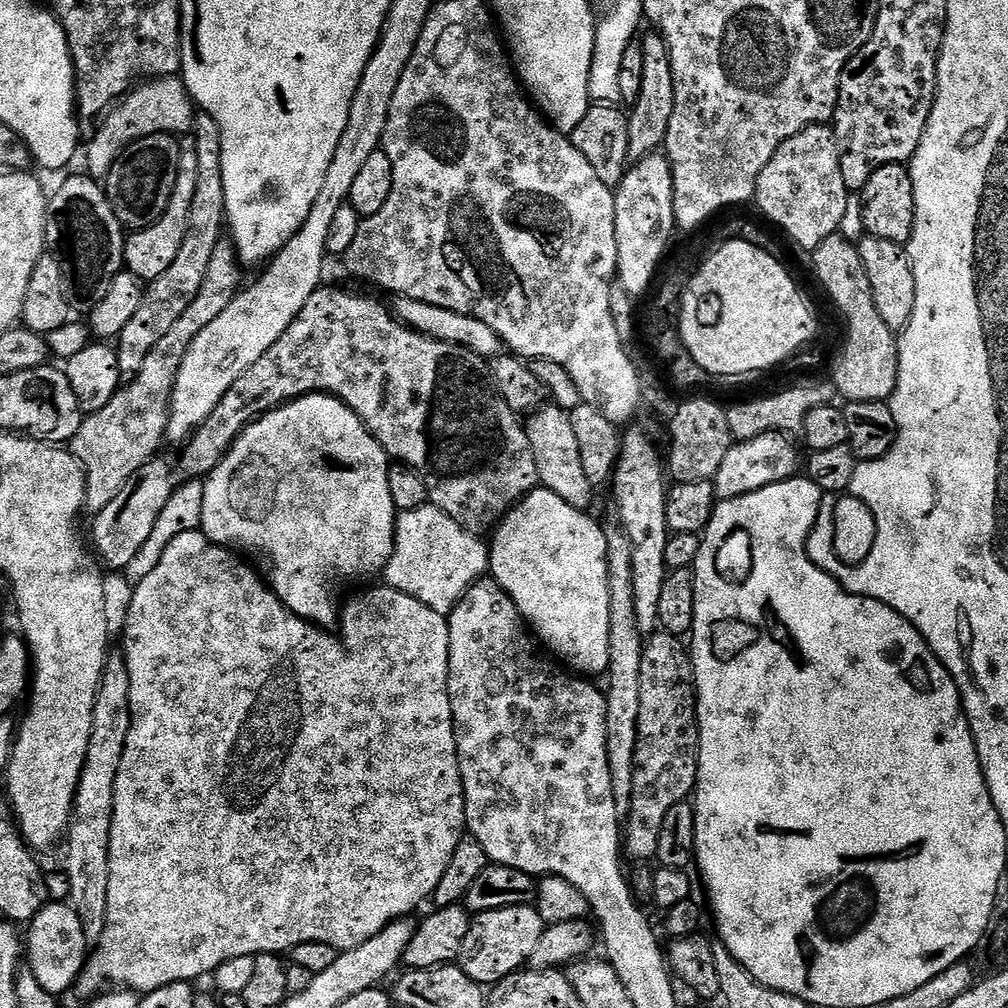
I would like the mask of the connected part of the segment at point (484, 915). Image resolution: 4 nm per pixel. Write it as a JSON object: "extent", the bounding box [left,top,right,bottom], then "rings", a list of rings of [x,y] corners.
{"extent":[458,904,545,986],"rings":[[[530,904],[479,913],[468,925],[466,942],[462,942],[458,957],[458,967],[481,986],[494,985],[502,978],[521,971],[531,961],[545,927],[544,919]]]}

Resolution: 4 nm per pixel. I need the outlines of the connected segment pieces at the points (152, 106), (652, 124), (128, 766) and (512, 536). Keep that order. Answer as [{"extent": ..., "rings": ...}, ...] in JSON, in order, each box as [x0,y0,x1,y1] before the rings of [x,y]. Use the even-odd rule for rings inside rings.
[{"extent":[87,75,197,181],"rings":[[[179,75],[148,78],[137,83],[132,91],[99,121],[95,134],[87,141],[87,175],[93,180],[103,181],[114,166],[116,159],[138,138],[146,138],[150,134],[162,134],[163,132],[191,133],[193,120],[197,113],[194,101],[188,94],[188,87],[184,85]]]},{"extent":[628,35,674,162],"rings":[[[651,35],[642,40],[642,94],[638,94],[638,102],[631,105],[628,117],[628,155],[636,162],[655,153],[663,145],[670,117],[674,114],[674,74],[670,66],[670,50],[663,36]]]},{"extent":[78,530,466,998],"rings":[[[197,530],[197,531],[194,531],[194,532],[188,532],[188,533],[182,533],[182,534],[180,534],[180,535],[178,535],[178,537],[176,537],[176,538],[174,538],[174,540],[173,540],[173,541],[172,541],[172,542],[170,542],[170,544],[169,544],[169,546],[168,546],[168,547],[166,547],[166,550],[165,550],[165,552],[164,552],[164,553],[163,553],[163,554],[162,554],[162,558],[161,558],[161,561],[160,561],[160,562],[158,562],[158,566],[155,566],[155,568],[154,568],[154,570],[153,570],[153,571],[151,571],[151,573],[150,573],[150,574],[149,574],[149,575],[147,575],[147,577],[146,577],[146,578],[144,578],[144,579],[143,579],[143,580],[142,580],[142,581],[141,581],[141,582],[139,582],[139,583],[137,583],[137,584],[136,584],[136,585],[135,585],[135,588],[134,588],[134,590],[136,590],[136,593],[134,593],[134,594],[133,594],[133,596],[132,596],[132,601],[130,601],[130,602],[129,602],[129,604],[128,604],[128,617],[126,617],[126,618],[125,618],[125,620],[124,620],[124,649],[122,649],[122,655],[123,655],[123,658],[124,658],[124,661],[125,661],[125,662],[126,662],[126,666],[127,666],[127,667],[128,667],[128,673],[129,673],[129,674],[130,674],[130,714],[131,714],[131,715],[132,715],[132,725],[131,725],[131,726],[130,726],[130,734],[129,734],[129,735],[128,735],[128,737],[127,737],[127,738],[126,738],[126,750],[125,750],[125,751],[124,751],[124,753],[123,753],[123,754],[122,754],[122,766],[118,766],[118,774],[117,774],[117,782],[116,782],[116,783],[115,783],[115,784],[114,784],[114,806],[113,806],[113,826],[112,826],[112,829],[111,829],[111,830],[110,830],[110,846],[109,846],[109,864],[110,864],[110,882],[109,882],[109,901],[108,901],[108,903],[107,903],[107,904],[106,904],[106,922],[105,922],[105,932],[104,932],[104,933],[103,933],[103,934],[102,934],[102,936],[101,936],[101,938],[100,938],[100,940],[99,940],[99,941],[97,941],[97,942],[96,942],[96,943],[95,943],[95,944],[94,944],[94,947],[93,947],[93,948],[92,948],[92,949],[91,949],[91,952],[90,952],[90,955],[89,955],[89,957],[88,957],[88,959],[87,959],[87,961],[86,961],[86,963],[85,963],[85,965],[84,965],[84,970],[83,970],[83,972],[81,972],[81,973],[80,973],[80,978],[79,978],[79,981],[78,981],[78,989],[79,989],[79,988],[80,988],[80,992],[81,992],[81,994],[82,994],[82,995],[84,995],[84,996],[86,996],[86,998],[92,998],[92,997],[94,997],[94,996],[96,996],[96,995],[97,995],[97,994],[99,994],[99,993],[101,993],[101,992],[103,992],[103,991],[105,991],[105,989],[107,989],[107,988],[108,988],[108,987],[109,987],[109,986],[111,986],[111,987],[112,987],[112,988],[113,988],[113,989],[116,989],[116,990],[131,990],[131,991],[134,991],[134,992],[139,992],[139,993],[141,993],[141,994],[143,994],[143,993],[146,993],[146,992],[153,992],[153,991],[154,991],[154,990],[158,990],[158,989],[159,989],[159,988],[161,988],[161,987],[162,987],[162,986],[170,986],[170,985],[171,985],[171,984],[173,984],[173,983],[174,983],[174,982],[182,982],[182,981],[183,981],[183,980],[187,980],[187,981],[189,981],[189,982],[196,982],[196,979],[198,979],[198,978],[199,978],[199,976],[204,976],[204,975],[206,975],[206,974],[207,974],[207,972],[208,972],[208,975],[209,975],[209,974],[212,974],[212,973],[215,973],[215,971],[216,971],[216,968],[217,968],[217,967],[218,967],[218,966],[222,966],[222,962],[230,962],[230,958],[246,958],[246,957],[247,957],[247,956],[255,956],[255,957],[257,957],[257,956],[259,956],[259,955],[260,955],[260,953],[262,953],[262,952],[275,952],[275,953],[277,953],[277,954],[288,954],[288,953],[291,953],[291,951],[292,951],[292,949],[293,949],[293,948],[297,948],[297,947],[298,947],[298,946],[302,946],[302,945],[303,945],[303,944],[305,944],[305,943],[306,943],[306,942],[326,942],[326,946],[334,946],[334,947],[335,947],[335,948],[336,948],[336,951],[337,951],[337,953],[341,953],[341,952],[345,952],[345,951],[346,951],[346,950],[354,950],[354,946],[362,946],[362,942],[370,942],[370,938],[374,938],[374,934],[378,934],[378,930],[386,930],[386,926],[387,926],[387,925],[388,925],[388,923],[390,923],[390,922],[391,922],[391,920],[402,920],[402,919],[405,919],[405,918],[408,918],[408,917],[411,917],[411,916],[412,916],[412,915],[413,915],[413,913],[412,913],[412,911],[414,911],[414,910],[415,910],[415,908],[416,908],[416,907],[418,907],[418,906],[419,906],[419,904],[420,904],[420,903],[422,903],[422,902],[423,902],[423,900],[425,900],[425,901],[427,901],[427,900],[428,900],[428,899],[429,899],[429,898],[430,898],[430,897],[431,897],[431,896],[432,896],[432,895],[433,895],[433,894],[434,894],[434,890],[435,890],[435,889],[436,889],[436,887],[437,887],[437,886],[438,886],[438,882],[442,882],[442,874],[446,874],[446,866],[450,866],[450,858],[451,858],[451,856],[453,856],[453,855],[454,855],[454,850],[455,850],[455,849],[456,849],[456,848],[457,848],[457,846],[458,846],[458,842],[459,842],[459,841],[460,841],[460,837],[461,837],[461,836],[463,836],[463,835],[465,835],[465,832],[466,832],[466,825],[465,825],[465,822],[464,822],[464,783],[463,783],[463,782],[462,782],[462,778],[461,778],[461,777],[460,777],[460,767],[459,767],[459,766],[458,766],[458,754],[457,754],[457,753],[456,753],[456,735],[455,735],[455,734],[454,734],[454,718],[453,718],[453,717],[452,717],[452,707],[451,707],[451,706],[450,706],[450,694],[449,694],[449,693],[448,693],[448,671],[449,671],[449,670],[450,670],[450,630],[449,630],[449,629],[448,629],[448,617],[447,617],[447,616],[443,616],[443,615],[442,615],[442,614],[438,614],[438,613],[437,613],[437,612],[435,612],[435,611],[434,611],[434,610],[430,610],[430,606],[422,606],[422,602],[418,602],[418,598],[410,598],[410,594],[402,594],[402,593],[401,593],[401,592],[399,592],[399,591],[398,591],[398,590],[394,590],[394,589],[393,589],[393,588],[390,588],[390,587],[387,587],[387,586],[381,586],[381,588],[372,588],[372,589],[371,589],[371,588],[372,588],[372,587],[369,587],[369,588],[368,588],[368,589],[367,589],[367,590],[364,590],[364,591],[368,591],[368,590],[369,590],[369,592],[364,592],[364,593],[362,593],[362,594],[361,594],[361,596],[356,596],[356,597],[354,597],[354,598],[353,598],[353,600],[352,600],[352,601],[350,601],[350,600],[351,600],[351,599],[349,599],[349,600],[348,600],[348,601],[347,601],[347,603],[345,603],[345,604],[344,604],[344,605],[343,605],[343,608],[342,608],[342,615],[341,615],[341,616],[340,616],[340,617],[339,617],[339,620],[338,620],[338,629],[339,629],[339,628],[340,628],[340,640],[339,640],[339,638],[338,638],[338,637],[336,637],[336,636],[331,636],[331,635],[332,635],[332,634],[333,634],[333,633],[332,633],[332,632],[331,632],[331,631],[328,631],[328,630],[325,630],[325,629],[323,629],[323,628],[321,628],[321,627],[319,627],[319,626],[317,626],[317,625],[315,625],[315,624],[310,624],[310,623],[308,623],[308,621],[306,621],[306,620],[304,620],[304,619],[303,619],[303,618],[301,618],[301,616],[296,616],[296,615],[295,615],[295,614],[293,614],[293,613],[292,613],[292,611],[290,611],[290,609],[289,609],[289,608],[288,608],[288,607],[286,607],[286,606],[285,606],[285,605],[284,605],[284,604],[283,604],[283,602],[282,602],[282,601],[280,601],[280,599],[278,599],[278,597],[276,597],[276,595],[275,595],[275,594],[274,594],[274,593],[272,593],[272,590],[271,590],[271,588],[269,588],[269,587],[268,587],[268,585],[267,585],[267,584],[265,584],[265,583],[264,583],[264,581],[263,581],[263,579],[262,579],[262,577],[261,577],[261,575],[260,575],[260,573],[259,573],[259,571],[257,571],[257,569],[256,569],[256,568],[255,568],[255,567],[252,567],[252,566],[249,566],[249,565],[248,565],[248,564],[247,564],[247,563],[245,563],[245,561],[244,561],[244,560],[243,560],[243,559],[241,559],[241,557],[240,557],[240,556],[239,556],[239,555],[236,555],[236,554],[233,554],[233,553],[232,553],[232,552],[231,552],[231,551],[229,551],[229,549],[227,549],[227,548],[221,548],[221,547],[220,547],[220,545],[218,545],[218,544],[213,544],[213,543],[212,543],[212,541],[211,541],[211,540],[209,540],[209,539],[208,539],[208,537],[207,537],[207,536],[205,536],[205,535],[204,535],[204,533],[203,533],[203,531],[200,531],[200,530]]]},{"extent":[488,488,610,678],"rings":[[[533,488],[496,525],[488,550],[488,572],[491,579],[496,580],[498,586],[506,590],[506,594],[510,594],[514,606],[518,606],[518,610],[524,615],[525,624],[557,661],[563,662],[573,673],[600,678],[605,675],[610,662],[607,544],[603,523],[587,516],[588,514],[583,508],[575,508],[570,506],[570,502],[562,502],[562,498],[558,498],[558,494],[554,494],[549,488]]]}]

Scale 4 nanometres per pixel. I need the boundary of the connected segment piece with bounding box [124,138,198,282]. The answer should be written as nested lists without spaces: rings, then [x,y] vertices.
[[[192,138],[180,140],[180,157],[178,158],[178,178],[174,186],[174,194],[158,222],[154,226],[142,229],[141,232],[132,232],[124,241],[124,268],[133,272],[142,282],[156,280],[178,258],[178,252],[186,238],[187,223],[190,222],[191,203],[194,202],[194,192],[198,181],[198,154],[196,141]]]

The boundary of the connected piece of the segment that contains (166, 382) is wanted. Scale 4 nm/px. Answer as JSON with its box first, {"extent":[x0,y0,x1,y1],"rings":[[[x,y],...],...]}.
{"extent":[70,242,242,513],"rings":[[[228,242],[216,245],[206,278],[202,278],[202,290],[198,290],[194,302],[186,306],[186,311],[174,326],[170,326],[158,346],[146,354],[146,362],[142,362],[139,374],[119,387],[104,409],[81,419],[78,434],[70,441],[70,451],[79,458],[84,477],[88,479],[84,502],[89,513],[106,510],[106,506],[118,498],[122,486],[126,486],[126,482],[130,482],[130,478],[134,478],[134,474],[159,453],[156,451],[160,443],[165,443],[168,431],[168,407],[172,401],[172,387],[178,378],[178,366],[182,366],[190,342],[194,342],[194,338],[198,338],[198,334],[202,334],[202,330],[206,330],[206,326],[210,326],[210,322],[214,322],[214,318],[218,318],[241,291],[240,271],[242,265],[235,247]]]}

